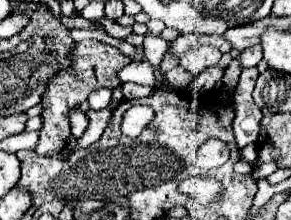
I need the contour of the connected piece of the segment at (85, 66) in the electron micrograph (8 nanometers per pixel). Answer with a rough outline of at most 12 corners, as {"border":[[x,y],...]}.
{"border":[[73,43],[71,67],[41,95],[37,155],[55,155],[71,135],[69,113],[91,91],[121,85],[131,63],[119,49]]}

